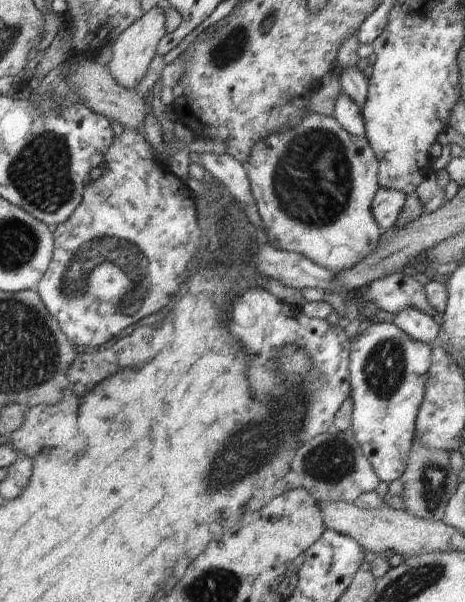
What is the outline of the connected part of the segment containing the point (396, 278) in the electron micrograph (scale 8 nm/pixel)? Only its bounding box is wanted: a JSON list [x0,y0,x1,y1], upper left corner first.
[359,270,443,325]

